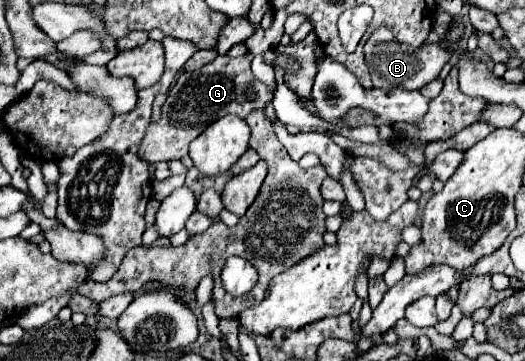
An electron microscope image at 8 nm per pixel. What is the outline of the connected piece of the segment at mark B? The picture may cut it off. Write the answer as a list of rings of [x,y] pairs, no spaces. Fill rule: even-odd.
[[[387,25],[377,27],[369,35],[369,39],[363,47],[363,53],[365,53],[365,63],[367,63],[371,79],[373,79],[373,87],[379,87],[379,89],[423,89],[427,83],[431,83],[439,75],[441,67],[451,57],[451,51],[441,49],[439,43],[419,47],[419,49],[405,47],[405,45],[397,43],[391,29],[387,29]]]

